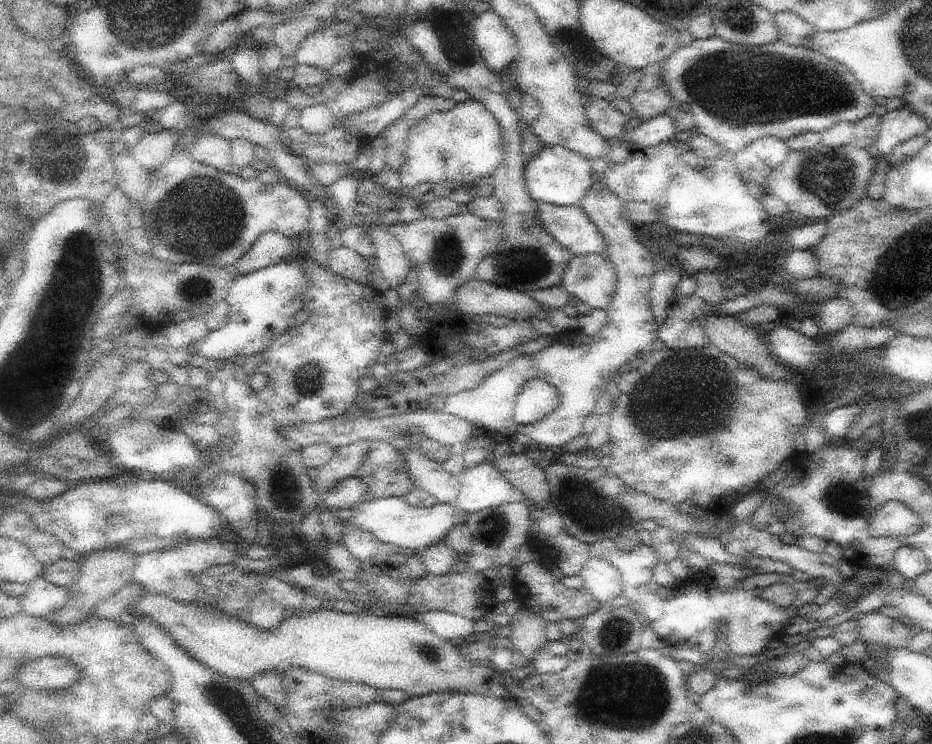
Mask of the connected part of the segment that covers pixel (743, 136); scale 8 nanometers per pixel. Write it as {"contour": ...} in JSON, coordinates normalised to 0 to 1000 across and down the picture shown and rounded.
{"contour":[[[768,47],[745,52],[711,86],[709,102],[719,129],[731,140],[740,140],[747,175],[771,191],[785,208],[818,184],[828,183],[844,191],[851,183],[869,176],[882,180],[897,165],[920,165],[940,148],[938,130],[926,120],[909,89],[877,67],[845,59],[839,50],[830,59],[811,65],[798,65]]]}

